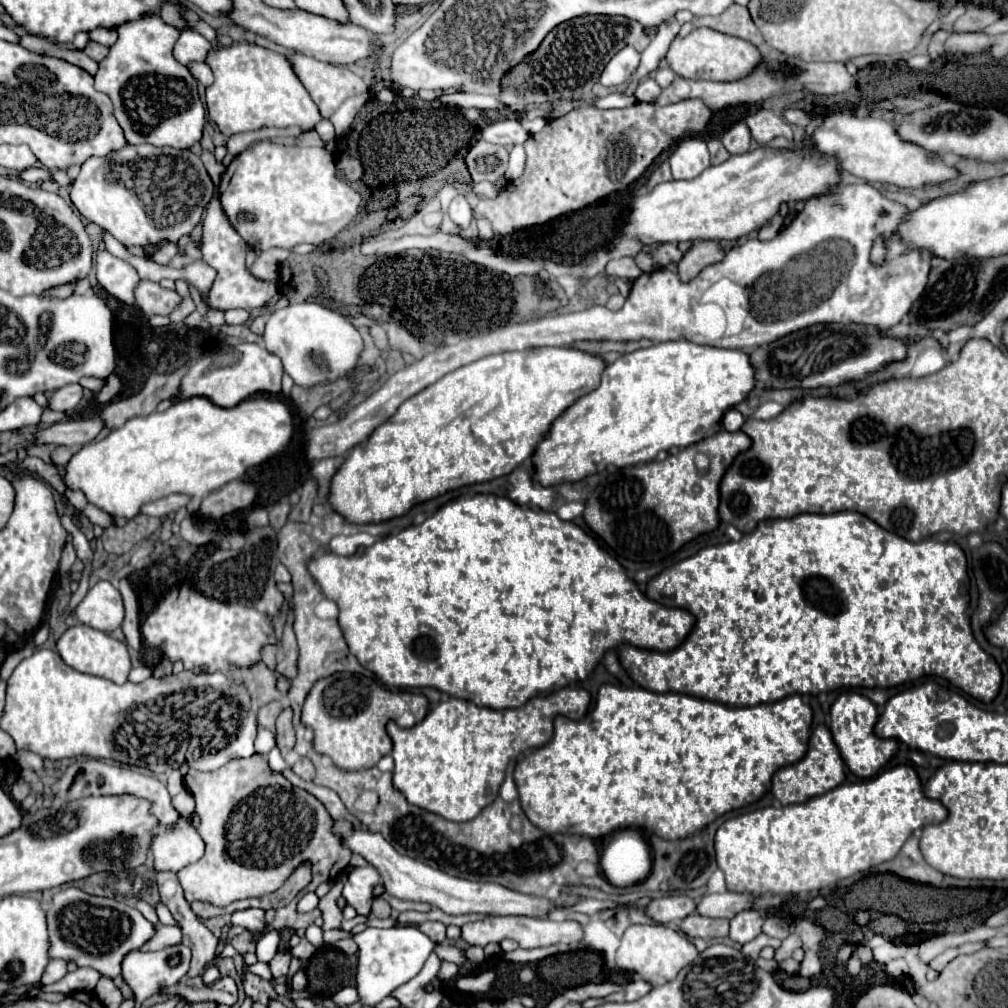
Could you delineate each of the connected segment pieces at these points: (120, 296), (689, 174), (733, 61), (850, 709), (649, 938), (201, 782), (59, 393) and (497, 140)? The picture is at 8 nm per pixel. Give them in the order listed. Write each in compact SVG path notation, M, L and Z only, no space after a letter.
M107 250L99 252L95 262L99 284L117 300L125 304L135 304L135 288L141 280L137 270L131 264L111 256Z
M685 138L669 156L675 180L693 180L709 168L709 150L701 138Z
M697 28L683 40L677 36L671 42L671 48L665 56L665 62L675 74L691 80L715 80L715 82L741 80L741 76L749 76L749 72L757 68L757 60L761 60L761 52L757 50L757 46L735 36L715 32L711 28Z
M845 692L841 694L835 704L831 706L831 734L833 740L841 752L843 762L847 764L847 768L857 774L859 778L873 778L877 776L877 772L895 756L899 742L897 740L885 740L879 738L873 732L873 724L877 724L877 708L875 704L857 694L857 692Z
M635 924L629 926L621 938L621 946L617 950L617 966L627 972L637 972L651 986L661 986L671 982L679 974L679 970L683 970L697 958L697 954L699 952L693 946L693 942L671 928L665 928L661 924Z
M253 754L249 758L235 758L221 766L215 772L197 772L189 770L185 776L185 784L195 796L197 808L195 812L201 816L201 826L197 832L205 840L205 856L185 866L177 872L179 882L185 890L185 898L189 902L201 900L209 902L213 906L227 906L239 898L249 896L265 896L275 892L285 884L285 880L299 868L299 864L309 862L311 864L312 880L306 889L302 890L293 900L287 904L287 908L279 908L275 914L275 920L267 926L283 930L283 928L305 928L313 922L311 914L297 914L296 905L299 900L310 891L315 891L321 882L333 880L339 872L343 872L351 860L349 848L341 844L341 836L333 832L333 818L313 794L295 794L293 784L279 772L273 772L269 768L269 762L261 754Z
M69 384L69 386L65 386L65 388L55 390L55 392L49 396L51 410L71 412L71 410L77 408L77 404L81 402L81 398L83 398L83 388L81 388L81 384Z
M503 120L497 124L489 124L485 132L481 132L481 138L491 144L515 146L515 144L523 144L529 138L529 134L523 130L519 120Z

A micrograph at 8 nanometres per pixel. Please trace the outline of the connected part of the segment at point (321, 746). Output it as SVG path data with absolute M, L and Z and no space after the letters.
M337 672L333 678L321 678L309 692L305 704L303 704L303 714L301 720L305 726L313 728L315 738L315 750L319 754L327 754L333 758L333 762L343 768L343 770L363 770L363 768L373 768L385 754L391 752L391 738L385 732L385 724L389 720L395 720L401 724L401 728L411 728L417 724L417 720L425 718L425 696L423 694L413 694L413 692L391 692L379 686L375 680L359 676L359 674L343 674Z

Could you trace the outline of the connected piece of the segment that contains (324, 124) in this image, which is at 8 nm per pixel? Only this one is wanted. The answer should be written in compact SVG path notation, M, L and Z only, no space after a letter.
M327 119L321 120L321 122L319 122L319 124L317 124L315 127L315 130L318 132L324 144L335 138L334 127L332 123Z

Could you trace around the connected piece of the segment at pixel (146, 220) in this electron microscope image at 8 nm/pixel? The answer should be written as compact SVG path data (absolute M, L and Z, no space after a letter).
M151 144L125 146L103 158L89 158L75 182L71 184L71 202L87 222L95 222L113 234L123 246L155 246L159 242L179 242L181 236L191 234L199 224L205 204L213 196L213 182L193 152L175 148L155 148Z

